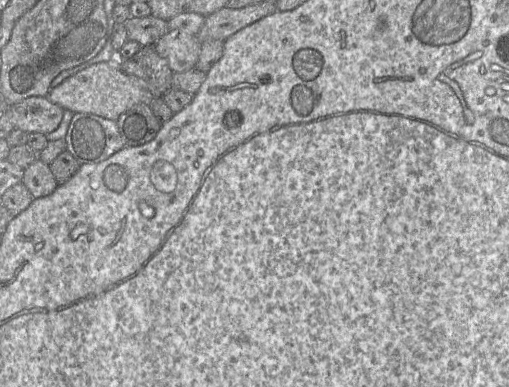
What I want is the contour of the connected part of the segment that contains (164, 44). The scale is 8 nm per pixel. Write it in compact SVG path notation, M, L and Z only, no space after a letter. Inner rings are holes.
M178 29L168 30L153 45L174 73L195 68L198 61L201 41L197 36Z

